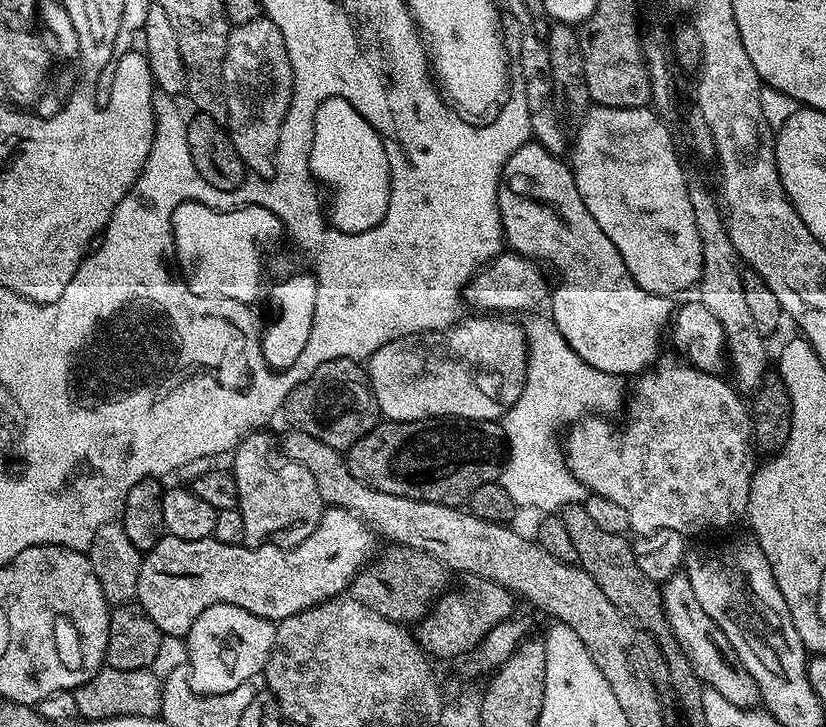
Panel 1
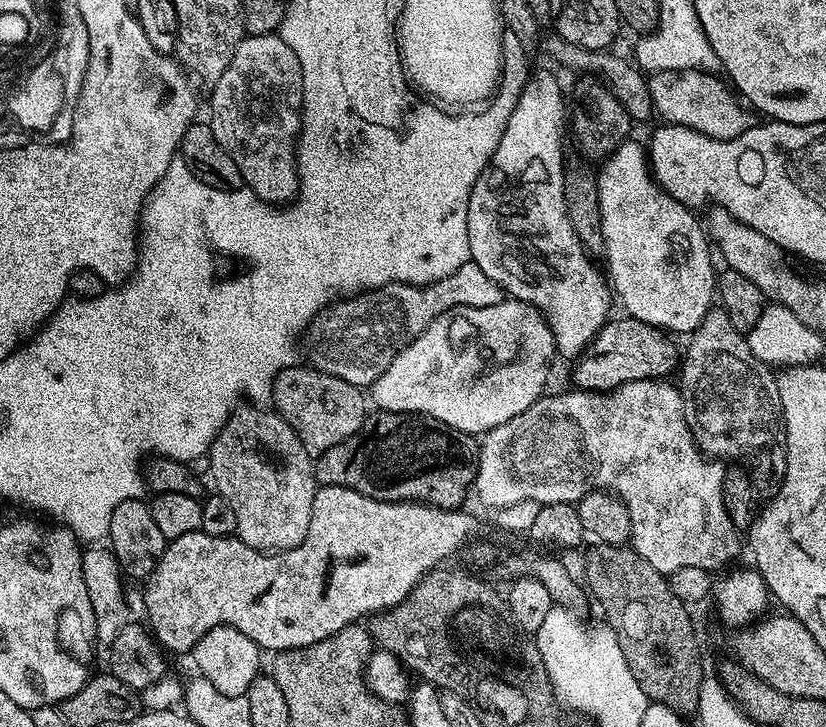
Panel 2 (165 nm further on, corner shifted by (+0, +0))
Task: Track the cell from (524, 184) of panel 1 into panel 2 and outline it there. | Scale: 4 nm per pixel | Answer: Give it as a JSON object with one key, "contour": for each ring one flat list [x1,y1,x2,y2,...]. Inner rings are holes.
{"contour":[[548,72,529,75,514,106,514,114,510,114,510,122,506,122,498,150,494,150,488,165,472,184,466,226,471,263,476,264,486,278,494,278,511,299,535,306,550,326,557,353,561,357,575,358,608,323,614,293,605,273,592,265,593,257,582,246,578,234,574,234,574,226,568,217,564,201,566,159,564,144,560,141,564,136,560,129,563,124,564,96,560,93,559,82]]}

